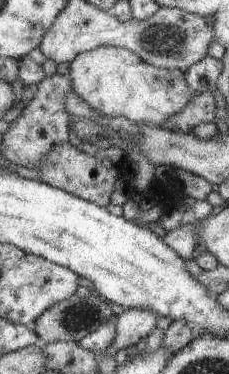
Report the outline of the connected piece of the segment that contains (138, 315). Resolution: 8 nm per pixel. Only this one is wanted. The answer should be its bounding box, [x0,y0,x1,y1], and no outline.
[104,309,156,358]

